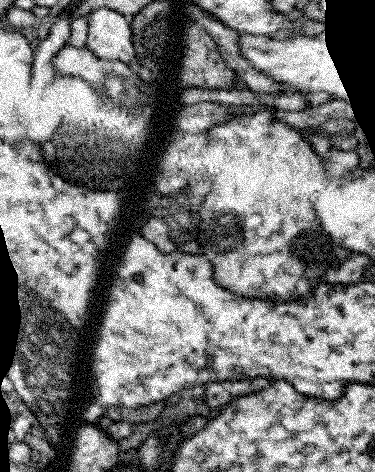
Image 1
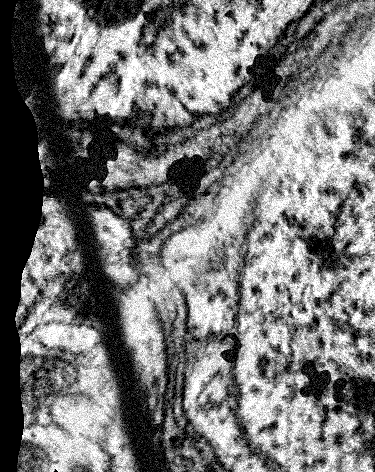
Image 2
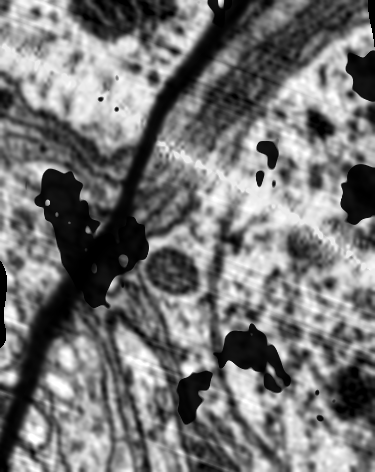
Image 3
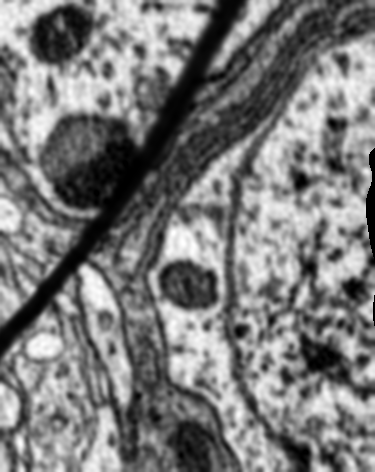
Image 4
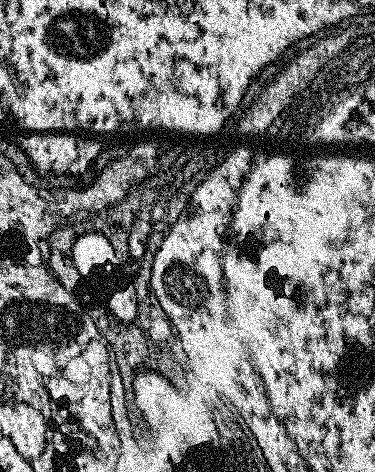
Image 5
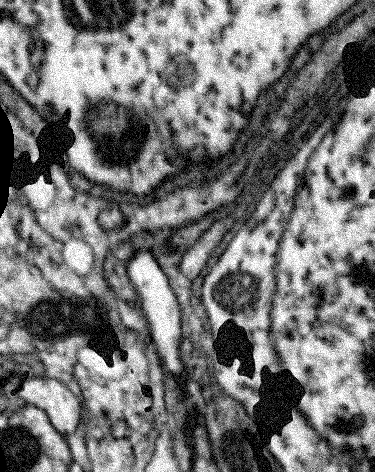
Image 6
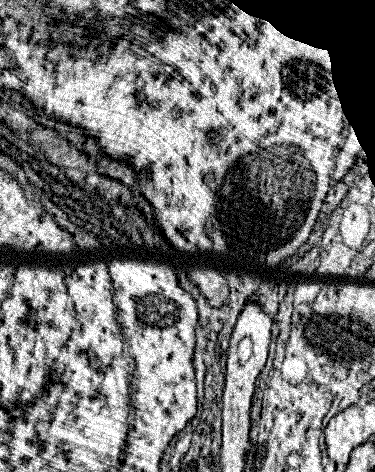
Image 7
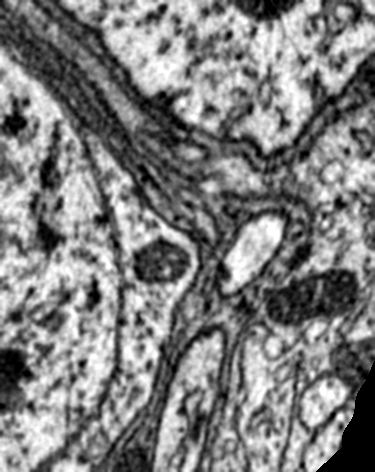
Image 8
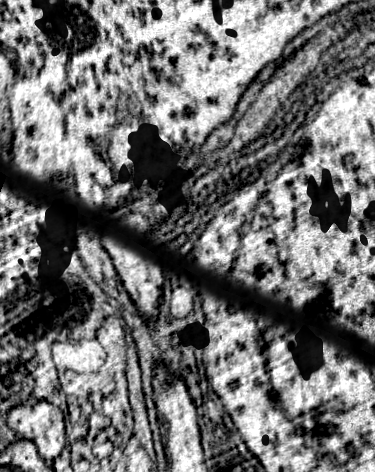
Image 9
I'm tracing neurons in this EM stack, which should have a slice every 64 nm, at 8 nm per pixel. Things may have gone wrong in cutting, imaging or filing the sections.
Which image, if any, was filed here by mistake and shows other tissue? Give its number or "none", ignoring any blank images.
1

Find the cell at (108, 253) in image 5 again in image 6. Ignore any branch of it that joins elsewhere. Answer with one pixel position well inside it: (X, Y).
(164, 313)

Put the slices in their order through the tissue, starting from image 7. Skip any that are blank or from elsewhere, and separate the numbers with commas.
7, 4, 6, 9, 5, 8, 3, 2

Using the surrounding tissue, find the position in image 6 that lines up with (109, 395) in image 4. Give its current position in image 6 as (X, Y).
(171, 407)

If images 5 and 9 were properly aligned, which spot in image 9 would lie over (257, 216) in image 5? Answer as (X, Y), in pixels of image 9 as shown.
(255, 254)

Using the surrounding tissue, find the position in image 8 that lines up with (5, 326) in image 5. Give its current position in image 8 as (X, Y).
(351, 298)

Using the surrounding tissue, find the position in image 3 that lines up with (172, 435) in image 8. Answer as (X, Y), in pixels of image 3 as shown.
(171, 447)

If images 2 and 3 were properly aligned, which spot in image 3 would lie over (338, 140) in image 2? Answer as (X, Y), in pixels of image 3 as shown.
(293, 124)

